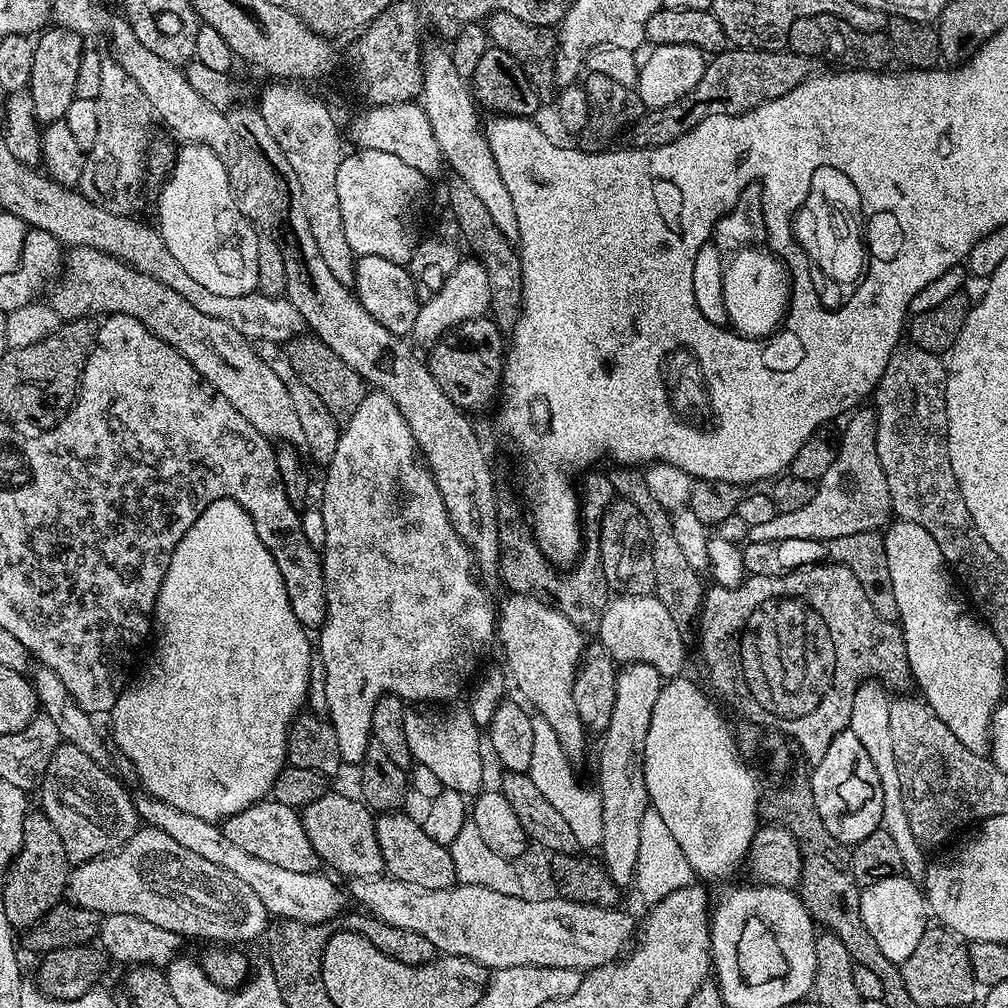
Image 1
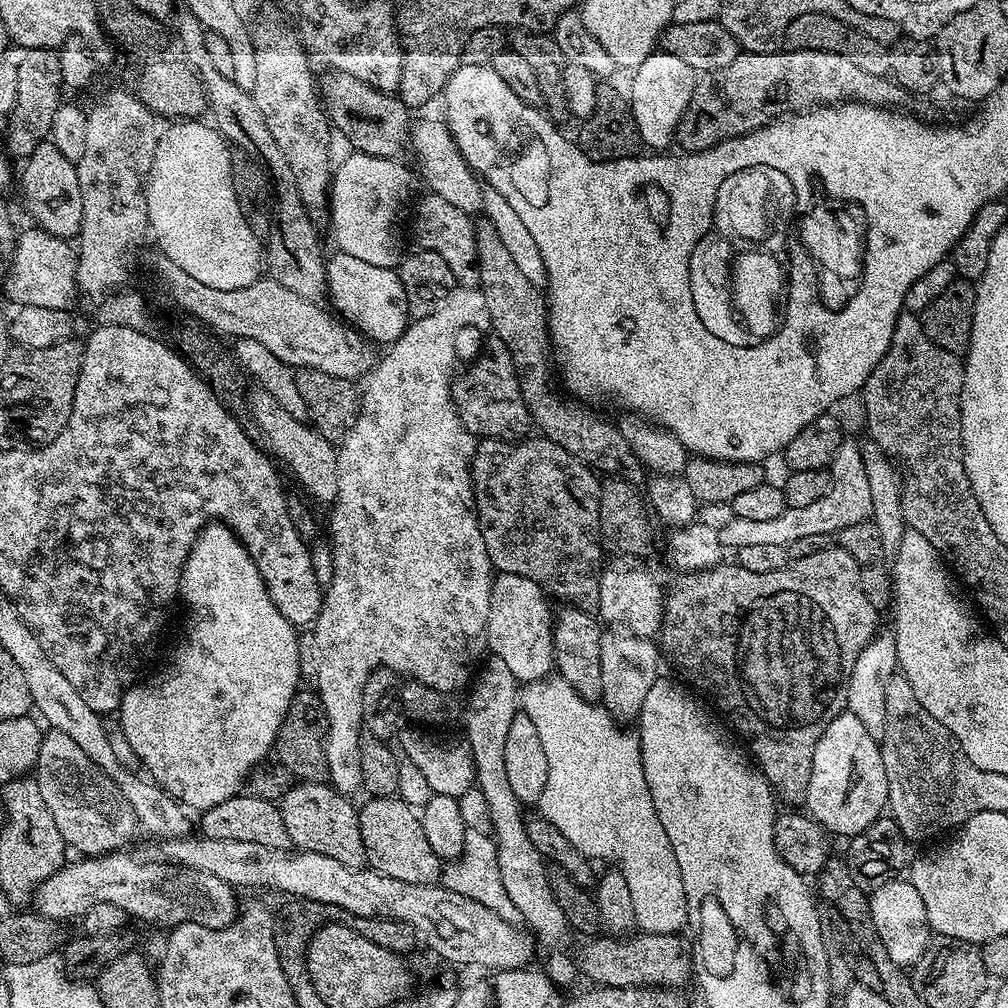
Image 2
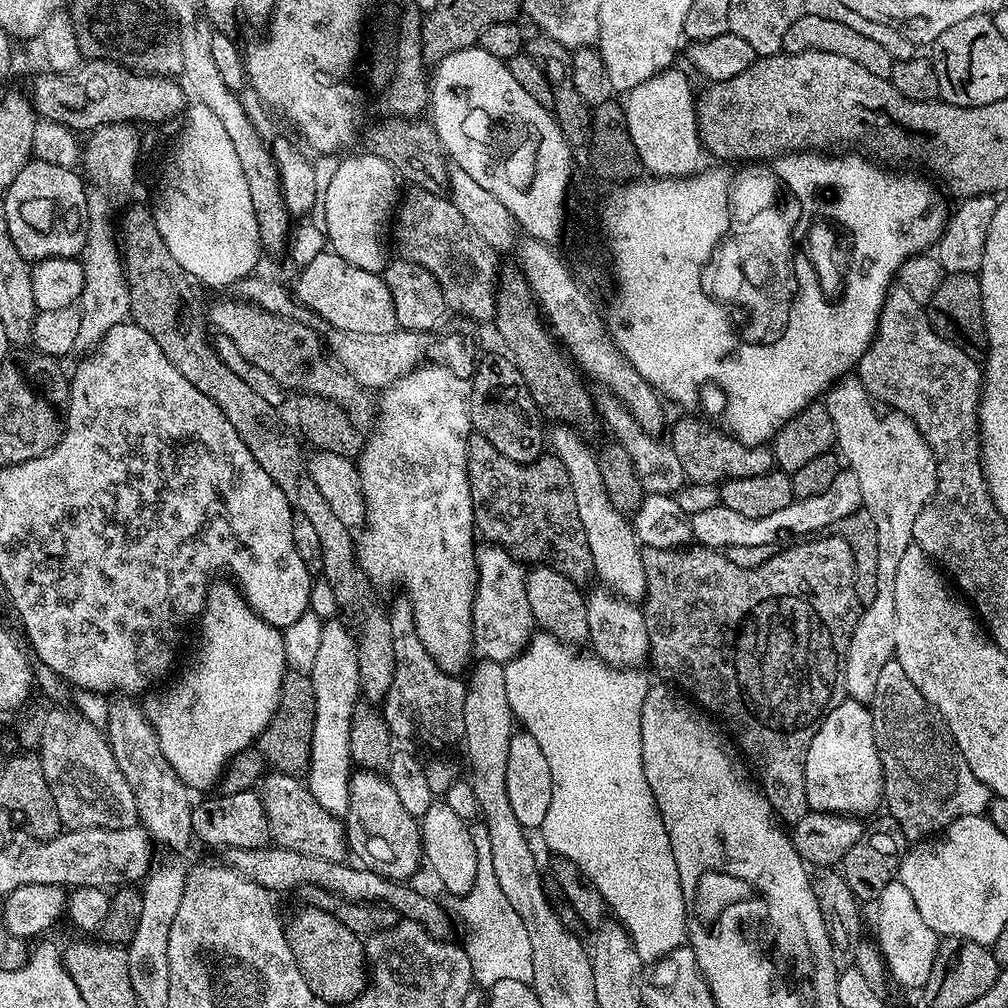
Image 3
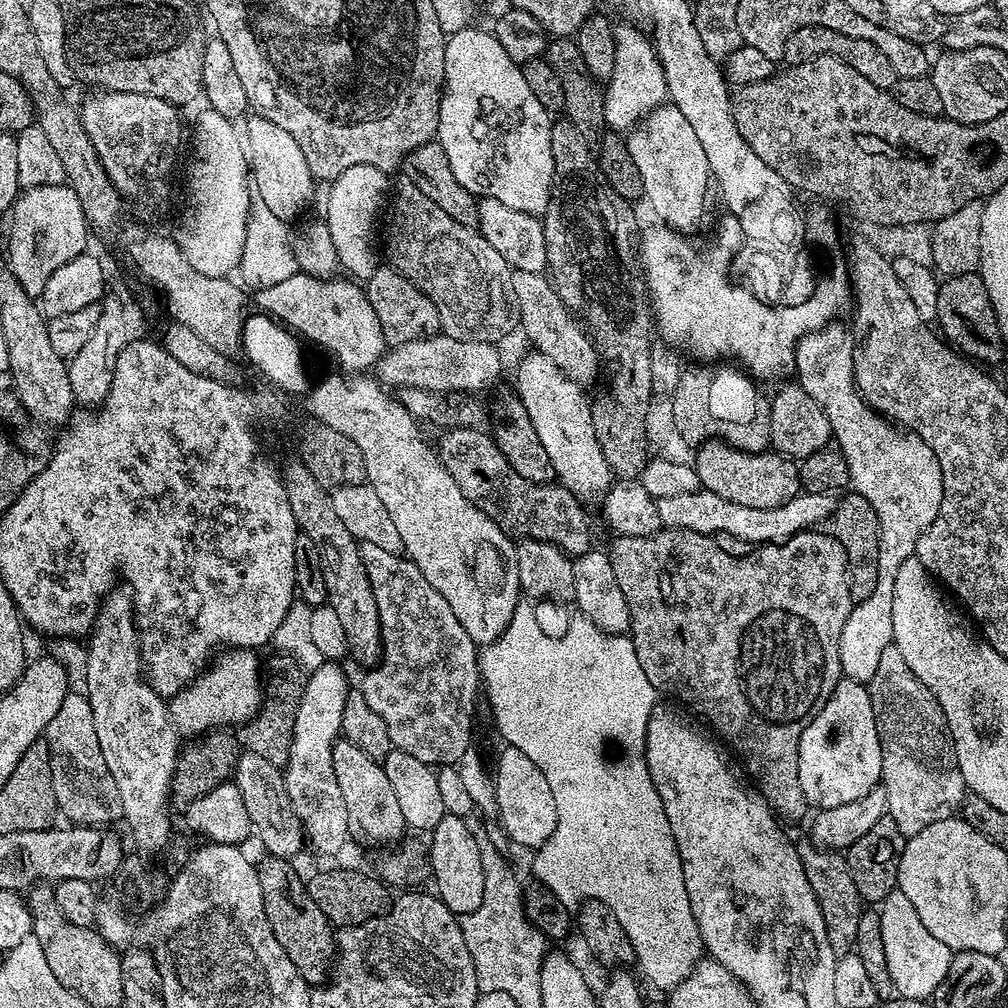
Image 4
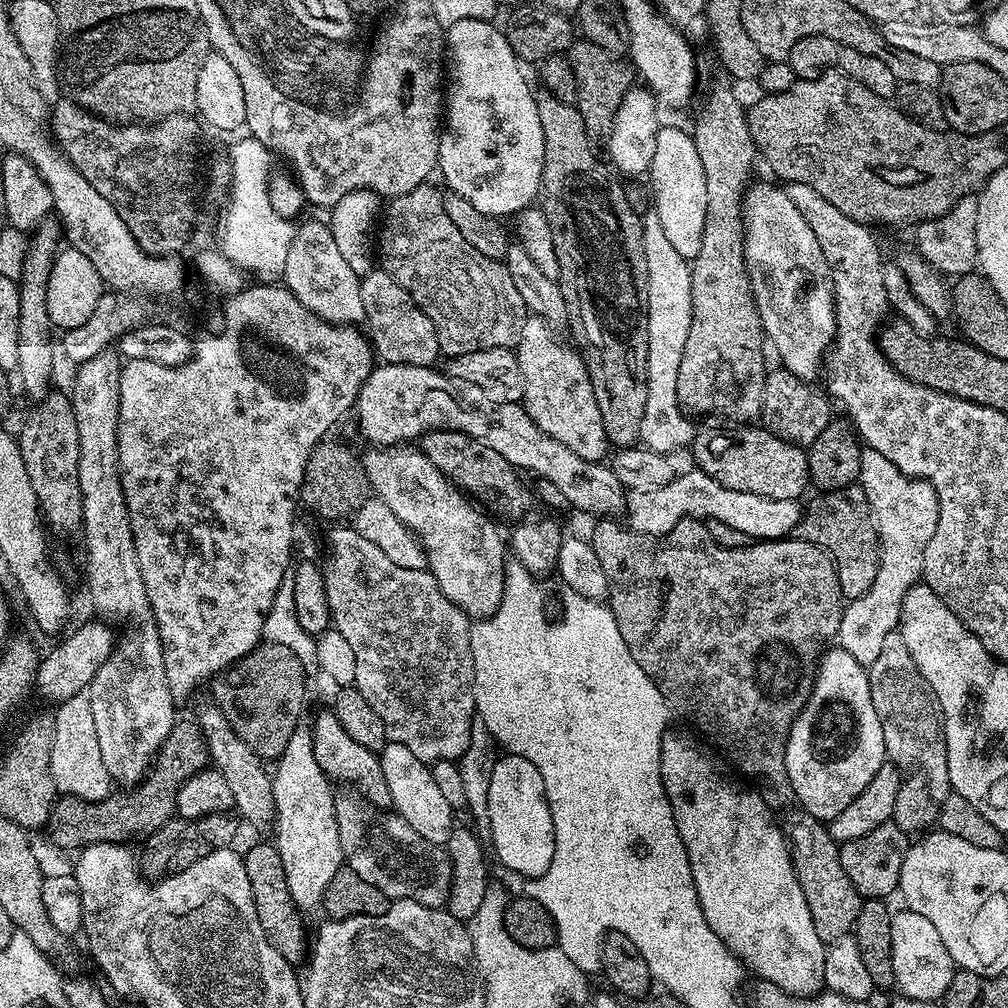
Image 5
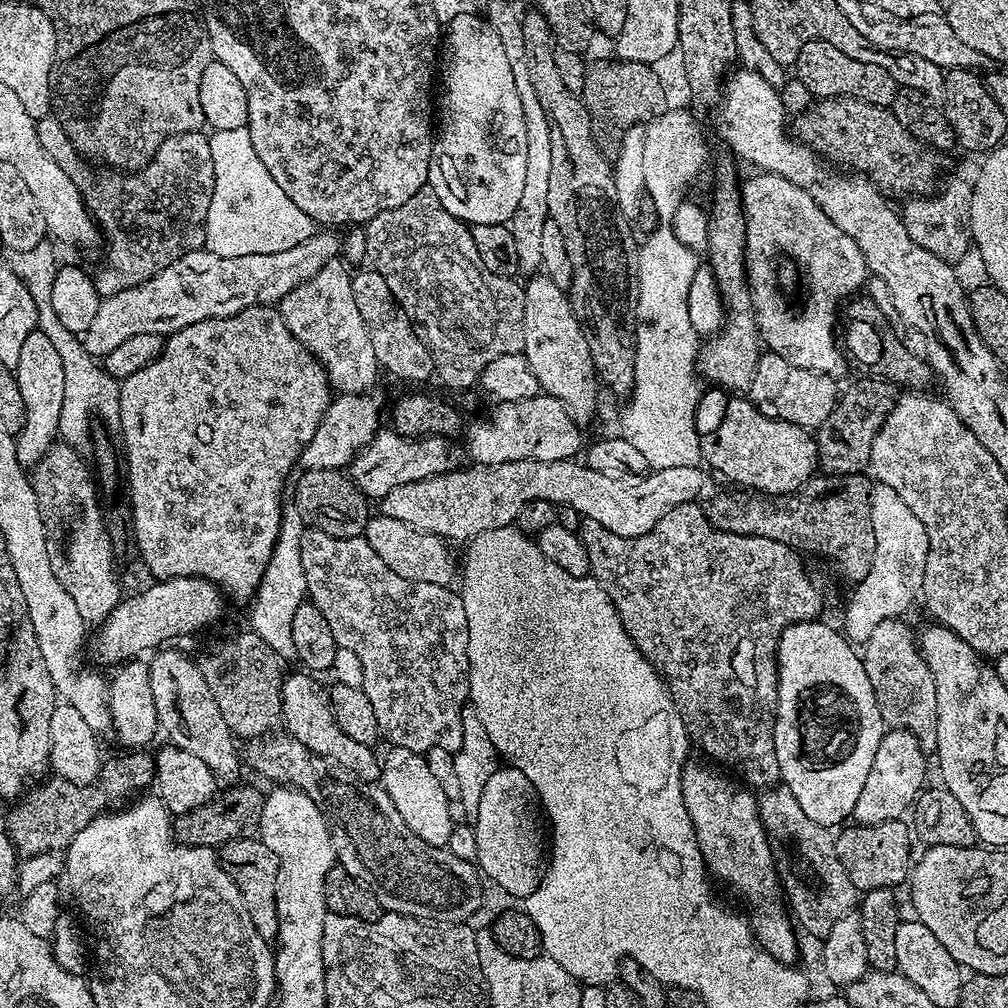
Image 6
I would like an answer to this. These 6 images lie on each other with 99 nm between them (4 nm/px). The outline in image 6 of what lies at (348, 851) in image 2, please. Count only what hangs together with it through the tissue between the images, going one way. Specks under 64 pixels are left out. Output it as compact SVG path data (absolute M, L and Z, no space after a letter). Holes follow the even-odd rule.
M172 646L161 647L153 656L156 657L150 660L148 673L159 731L163 735L165 732L172 739L169 741L181 752L202 758L202 762L206 762L206 766L210 766L210 770L221 781L235 781L232 779L240 772L240 760L236 757L238 740L232 735L230 726L226 726L226 718L222 718L218 702L214 702L214 694L210 694L210 686L206 686L206 678L202 678L199 663L175 652Z

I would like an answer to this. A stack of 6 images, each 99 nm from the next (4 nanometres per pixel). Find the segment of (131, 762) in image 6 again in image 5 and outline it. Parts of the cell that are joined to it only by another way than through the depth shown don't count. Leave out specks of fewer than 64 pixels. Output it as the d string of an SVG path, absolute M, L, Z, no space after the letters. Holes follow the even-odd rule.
M177 722L170 730L166 742L156 752L152 767L139 784L127 790L116 790L104 800L83 800L61 795L52 808L52 817L47 822L47 831L52 831L52 840L60 848L83 850L90 844L122 844L132 842L135 836L147 838L176 816L178 790L194 774L209 767L208 741L200 731L199 723Z

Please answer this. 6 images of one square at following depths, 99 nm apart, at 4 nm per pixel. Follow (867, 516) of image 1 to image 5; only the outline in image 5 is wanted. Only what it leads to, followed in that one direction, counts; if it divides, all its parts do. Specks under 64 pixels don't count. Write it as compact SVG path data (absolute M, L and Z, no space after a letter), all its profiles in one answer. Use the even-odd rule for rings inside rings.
M699 470L692 472L681 471L673 480L666 482L666 486L661 486L659 490L649 492L634 492L627 497L626 513L628 512L627 527L633 532L640 533L641 536L665 536L679 520L691 518L713 522L717 520L720 524L725 524L728 528L733 528L736 532L741 532L744 538L751 538L753 541L761 540L783 540L802 524L802 504L800 500L790 498L762 498L762 494L746 494L742 490L730 490L722 486L722 482L714 482L710 474Z

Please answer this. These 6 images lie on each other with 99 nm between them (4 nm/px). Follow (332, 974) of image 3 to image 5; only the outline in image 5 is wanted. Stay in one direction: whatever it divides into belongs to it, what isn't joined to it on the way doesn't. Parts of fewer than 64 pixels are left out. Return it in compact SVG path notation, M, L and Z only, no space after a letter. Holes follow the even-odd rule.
M275 843L256 844L249 852L243 853L244 865L246 866L246 878L250 878L250 890L254 898L254 906L258 910L258 922L262 922L262 930L266 938L286 958L288 963L296 966L299 960L303 961L306 956L306 944L300 937L301 909L296 907L292 895L288 893L286 886L286 874L282 866L282 854L278 854Z

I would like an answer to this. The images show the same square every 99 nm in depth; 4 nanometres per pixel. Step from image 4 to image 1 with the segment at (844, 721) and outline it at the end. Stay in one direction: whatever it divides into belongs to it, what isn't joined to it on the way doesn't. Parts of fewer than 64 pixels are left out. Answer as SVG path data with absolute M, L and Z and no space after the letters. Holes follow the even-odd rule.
M850 730L836 735L834 742L826 750L822 762L818 762L811 769L812 793L814 806L818 810L818 818L822 818L822 826L842 846L855 846L866 838L866 834L874 834L874 830L881 827L882 818L882 782L878 782L878 770L874 770L874 762L870 762L870 754L862 747L862 742L854 738Z

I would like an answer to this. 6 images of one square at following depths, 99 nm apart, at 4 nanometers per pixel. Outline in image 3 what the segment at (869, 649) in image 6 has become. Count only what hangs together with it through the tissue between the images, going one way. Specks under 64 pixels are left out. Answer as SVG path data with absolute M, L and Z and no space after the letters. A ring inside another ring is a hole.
M894 658L882 666L870 711L884 771L883 803L887 815L902 826L902 834L909 842L935 837L958 818L983 816L989 811L992 792L974 778L974 770L958 750L948 725L922 698L918 686L906 678L906 670Z

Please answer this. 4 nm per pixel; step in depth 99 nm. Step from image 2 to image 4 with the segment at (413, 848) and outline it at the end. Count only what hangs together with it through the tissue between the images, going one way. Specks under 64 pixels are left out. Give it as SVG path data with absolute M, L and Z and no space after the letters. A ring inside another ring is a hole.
M343 738L337 739L332 748L332 757L334 778L338 778L338 786L342 789L342 802L346 802L349 837L364 846L392 844L395 840L402 839L404 832L406 833L406 825L394 790L386 779L383 763L370 758L370 754L358 750L354 742Z

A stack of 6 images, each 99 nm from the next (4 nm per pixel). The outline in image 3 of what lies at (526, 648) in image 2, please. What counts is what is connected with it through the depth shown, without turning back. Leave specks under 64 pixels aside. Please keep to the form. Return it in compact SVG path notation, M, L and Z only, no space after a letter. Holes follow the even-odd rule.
M484 546L476 553L476 597L472 603L472 642L475 651L485 660L497 660L502 665L524 651L534 635L530 602L526 598L526 568L505 548Z

